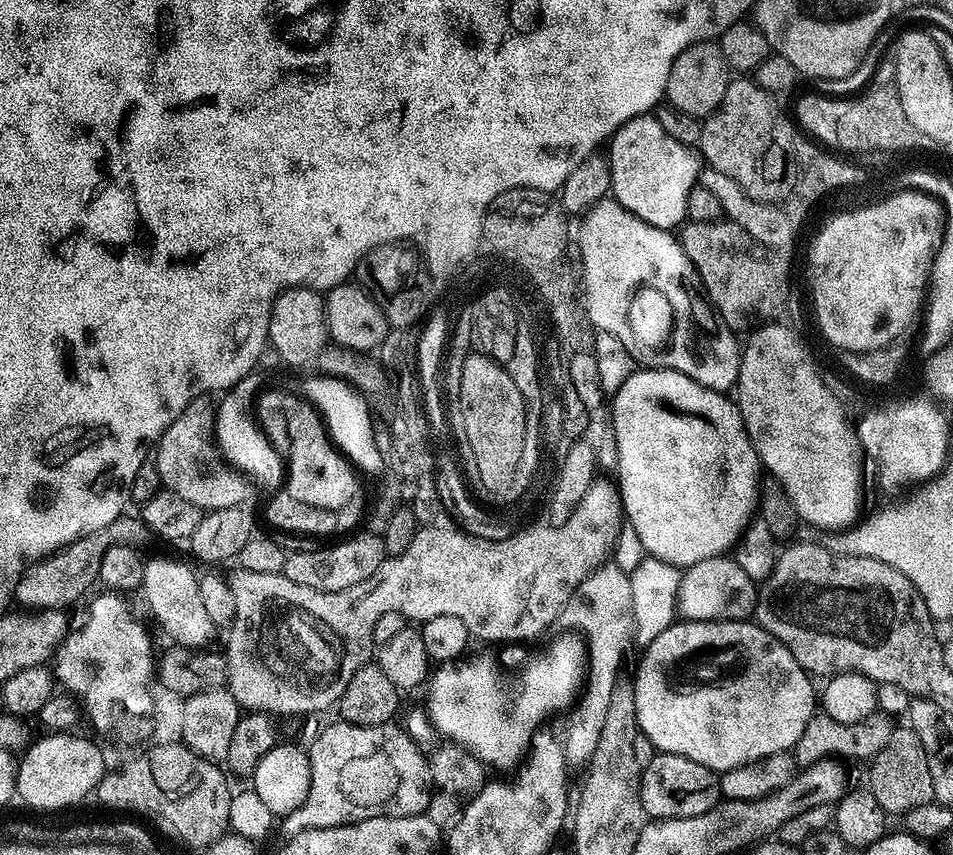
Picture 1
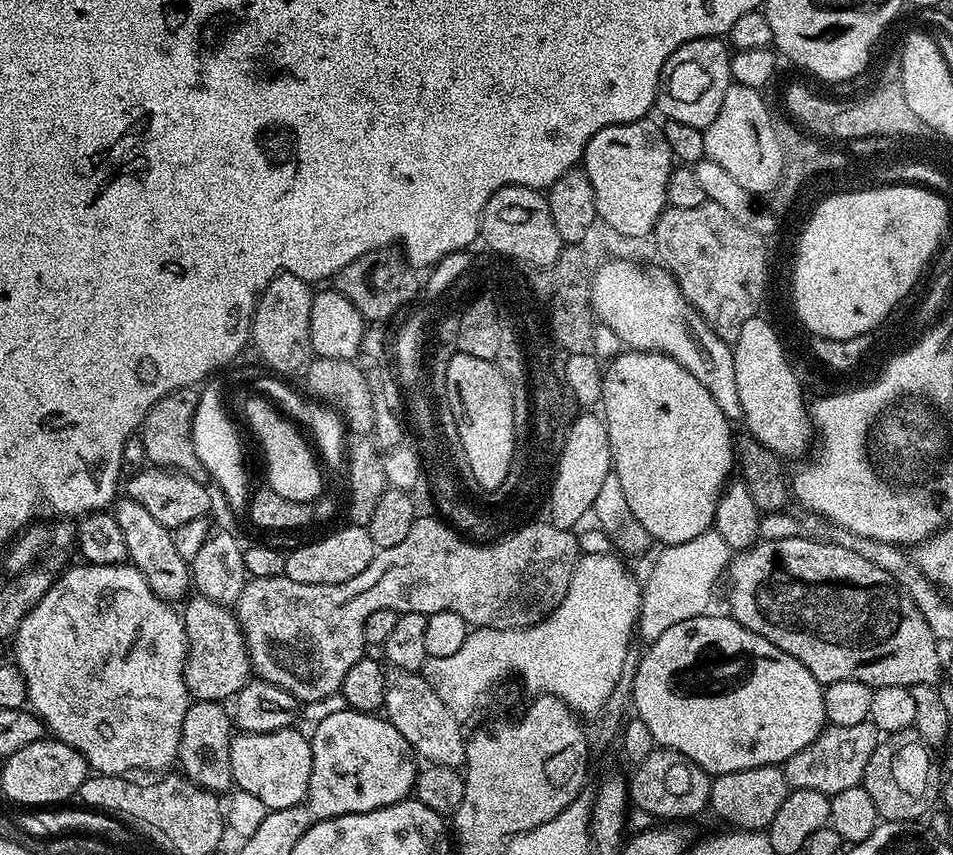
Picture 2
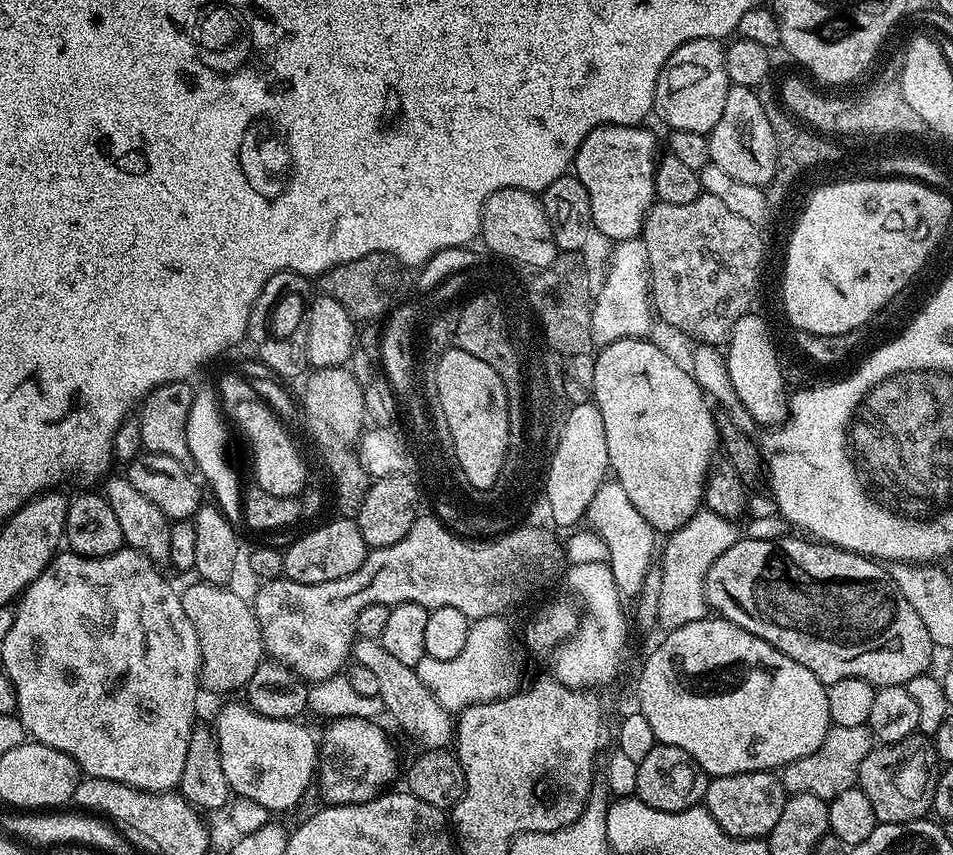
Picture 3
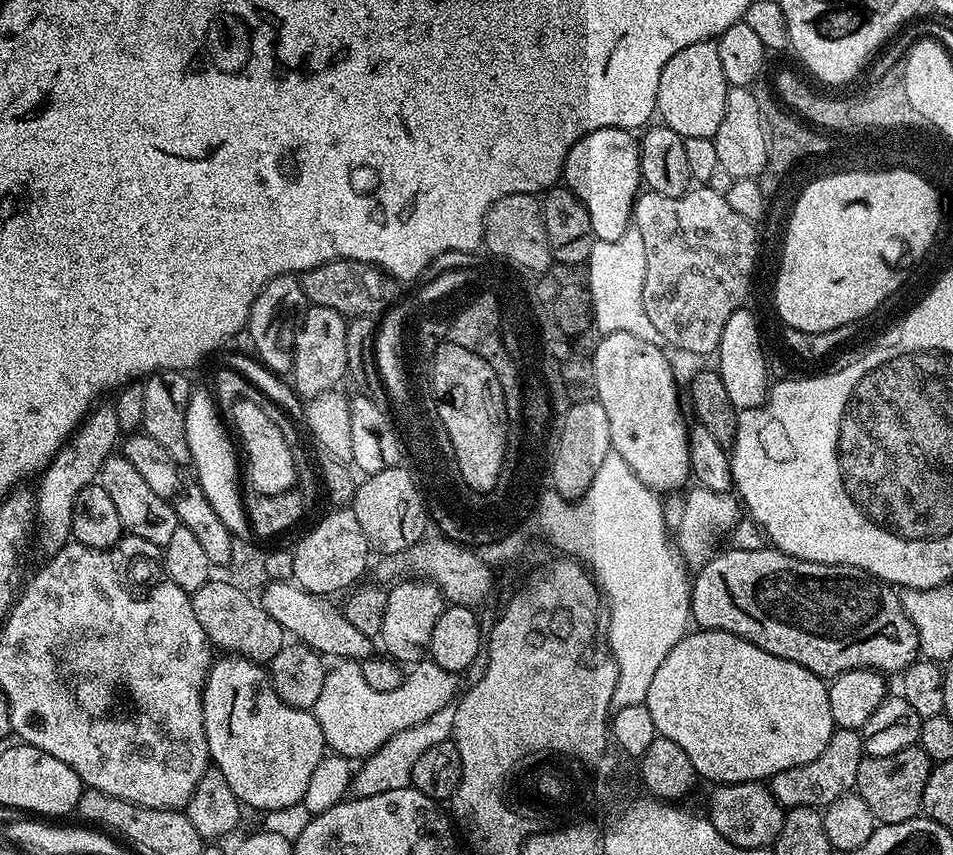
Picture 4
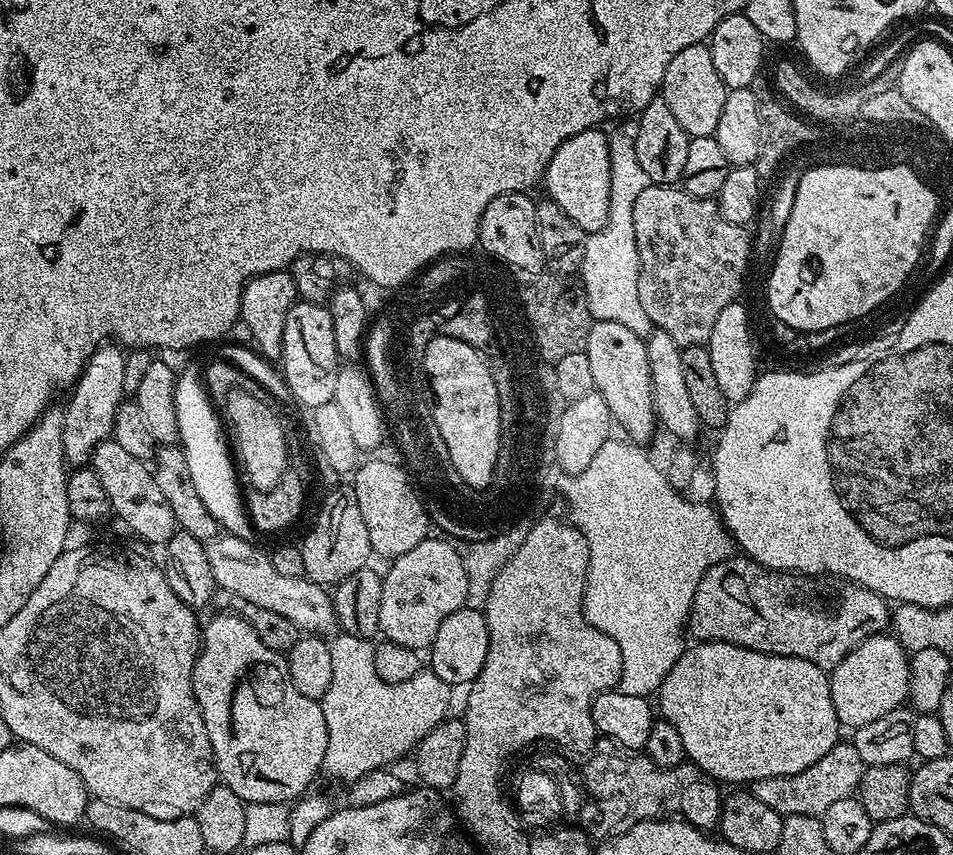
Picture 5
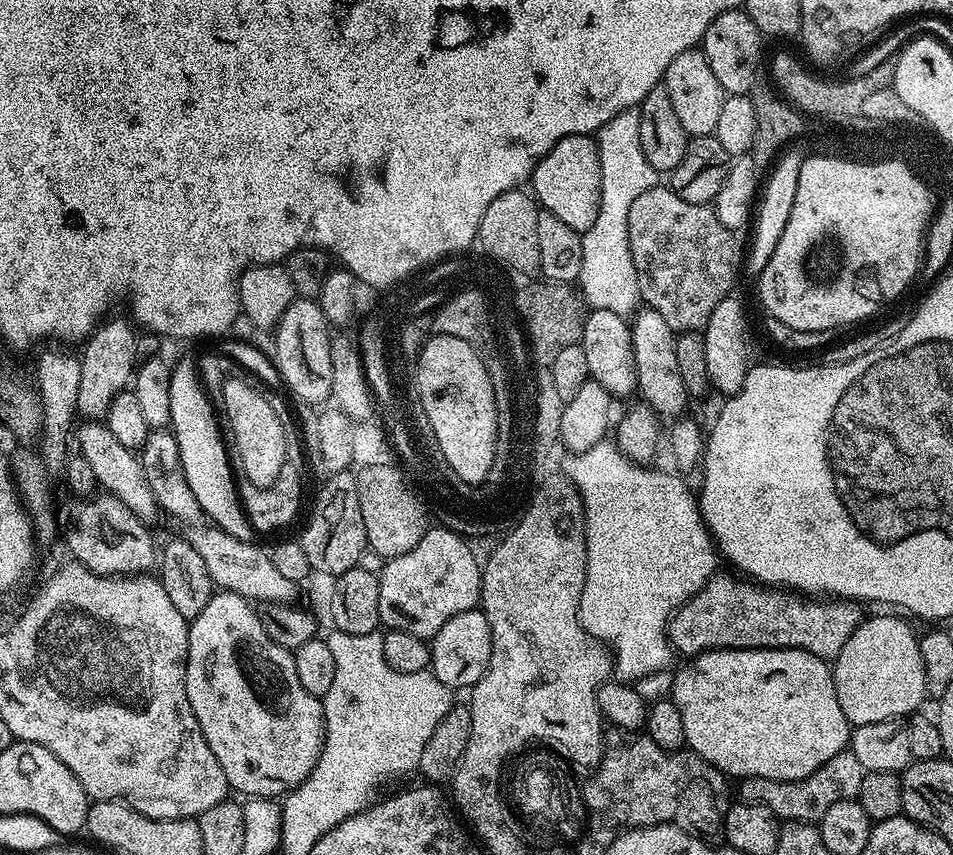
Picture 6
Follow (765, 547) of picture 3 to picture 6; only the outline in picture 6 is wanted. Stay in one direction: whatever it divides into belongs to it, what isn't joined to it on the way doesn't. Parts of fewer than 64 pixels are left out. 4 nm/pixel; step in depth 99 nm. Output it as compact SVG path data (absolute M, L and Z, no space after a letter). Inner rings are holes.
M713 576L707 586L689 598L668 621L667 634L671 647L675 651L677 648L684 658L700 656L714 648L801 648L820 660L831 661L842 650L846 638L850 638L850 634L854 634L860 625L862 613L859 603L838 598L833 602L824 602L828 604L818 604L810 601L813 599L801 598L784 590L769 590L748 582L739 584L735 580L737 577L732 576Z

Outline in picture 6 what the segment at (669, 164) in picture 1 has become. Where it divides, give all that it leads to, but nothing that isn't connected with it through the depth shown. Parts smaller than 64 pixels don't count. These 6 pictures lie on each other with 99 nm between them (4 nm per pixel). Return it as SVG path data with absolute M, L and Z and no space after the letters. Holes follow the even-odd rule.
M591 135L567 136L559 140L536 163L536 169L530 177L531 195L543 211L562 218L570 230L583 233L594 226L600 209L600 159L596 141Z

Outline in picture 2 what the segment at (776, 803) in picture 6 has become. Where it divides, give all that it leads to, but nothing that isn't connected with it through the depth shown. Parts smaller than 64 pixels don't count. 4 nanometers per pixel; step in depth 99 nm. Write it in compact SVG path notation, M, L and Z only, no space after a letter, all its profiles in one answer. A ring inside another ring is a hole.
M868 720L858 722L858 726L828 724L806 750L798 750L794 758L784 761L782 767L789 789L818 790L831 798L842 790L857 787L864 779L866 762L870 762L870 754L874 754L881 739L882 733Z

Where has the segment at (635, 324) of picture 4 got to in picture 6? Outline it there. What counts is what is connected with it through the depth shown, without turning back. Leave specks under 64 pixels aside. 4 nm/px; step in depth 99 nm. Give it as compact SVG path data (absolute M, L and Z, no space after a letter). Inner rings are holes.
M639 107L627 108L600 127L595 137L600 159L600 209L594 226L582 233L582 270L579 291L592 308L614 310L628 318L641 303L638 274L628 245L628 211L646 190L657 187L658 173L642 152Z

